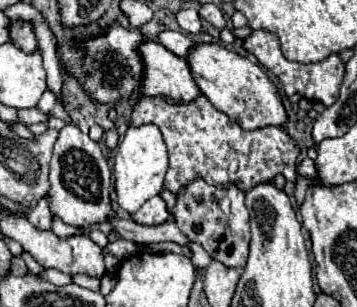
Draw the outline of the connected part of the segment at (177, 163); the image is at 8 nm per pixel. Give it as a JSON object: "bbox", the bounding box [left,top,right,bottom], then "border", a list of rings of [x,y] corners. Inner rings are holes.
{"bbox":[130,96,300,196],"border":[[[142,96],[132,110],[130,126],[142,124],[156,124],[162,132],[170,156],[164,188],[174,196],[196,178],[204,178],[214,186],[236,184],[242,192],[250,190],[254,184],[262,184],[262,180],[272,180],[276,174],[284,174],[292,184],[298,178],[296,162],[300,150],[282,128],[264,126],[250,132],[242,130],[224,112],[216,110],[206,96],[198,96],[188,104],[168,102],[160,96]]]}

